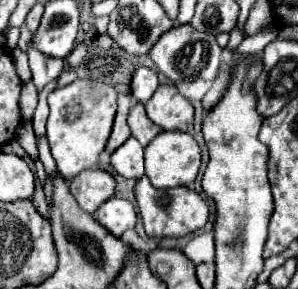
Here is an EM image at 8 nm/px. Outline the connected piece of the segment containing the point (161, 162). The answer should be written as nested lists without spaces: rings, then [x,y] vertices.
[[[162,131],[144,149],[145,175],[154,187],[178,187],[194,183],[200,169],[200,147],[196,139],[184,131]]]

